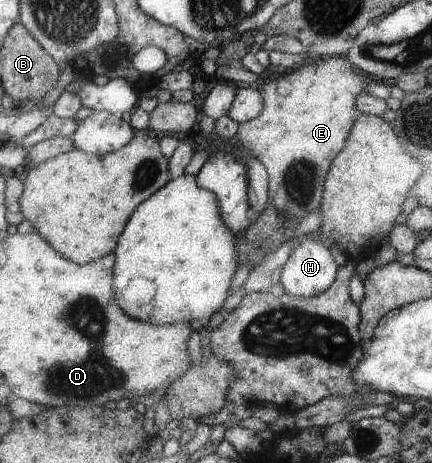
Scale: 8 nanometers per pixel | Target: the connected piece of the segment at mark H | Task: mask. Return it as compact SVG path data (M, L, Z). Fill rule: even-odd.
M300 239L283 267L282 283L291 297L317 297L337 281L341 265L321 239Z

